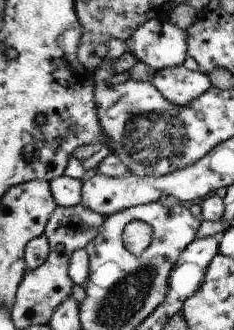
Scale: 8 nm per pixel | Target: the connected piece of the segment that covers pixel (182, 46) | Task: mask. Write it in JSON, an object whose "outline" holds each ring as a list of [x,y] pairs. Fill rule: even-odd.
{"outline":[[[152,19],[140,25],[136,32],[128,39],[126,44],[138,63],[145,64],[152,70],[165,69],[166,67],[180,66],[186,60],[188,48],[188,32],[172,25],[168,19]]]}

